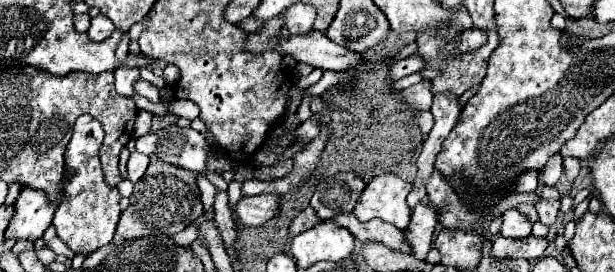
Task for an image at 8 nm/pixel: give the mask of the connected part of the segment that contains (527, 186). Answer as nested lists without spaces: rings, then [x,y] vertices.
[[[525,172],[517,180],[517,186],[513,188],[515,194],[519,194],[519,192],[535,192],[535,190],[537,190],[537,172]]]

